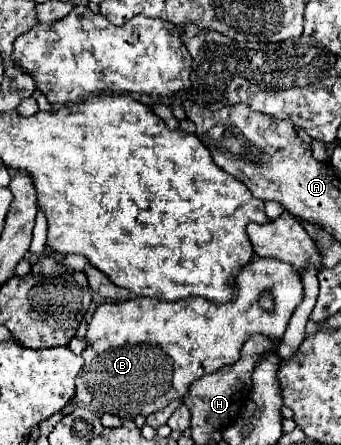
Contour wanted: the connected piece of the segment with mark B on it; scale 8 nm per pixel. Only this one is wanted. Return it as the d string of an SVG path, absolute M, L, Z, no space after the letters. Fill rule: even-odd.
M252 258L252 262L242 268L242 288L228 304L216 304L200 296L188 296L186 300L176 302L139 296L133 296L132 300L124 302L104 302L96 308L88 324L88 346L82 352L84 366L76 376L76 400L98 416L108 412L120 416L122 420L132 420L138 414L148 416L156 410L162 410L166 404L170 404L170 400L182 400L194 380L212 374L222 366L234 364L240 358L242 344L252 334L264 334L272 340L280 340L294 308L300 302L302 282L298 272L286 262L266 258ZM262 290L270 290L274 294L274 312L266 312L262 306L258 306Z

